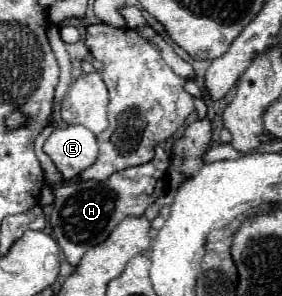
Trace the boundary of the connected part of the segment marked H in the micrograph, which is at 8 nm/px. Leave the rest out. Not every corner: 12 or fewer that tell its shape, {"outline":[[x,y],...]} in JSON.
{"outline":[[35,139],[55,189],[53,235],[75,267],[125,217],[143,215],[163,193],[169,157],[107,181],[65,183]]}

